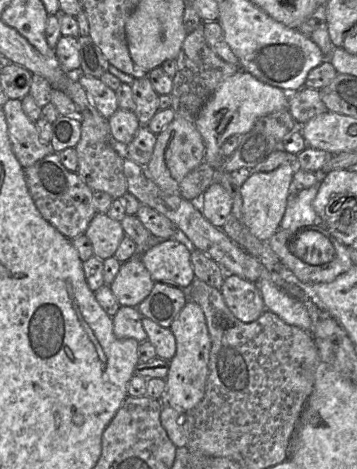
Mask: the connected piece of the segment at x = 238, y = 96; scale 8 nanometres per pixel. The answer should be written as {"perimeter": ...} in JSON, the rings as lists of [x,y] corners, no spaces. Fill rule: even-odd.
{"perimeter":[[[244,70],[226,78],[213,92],[205,103],[194,124],[205,143],[204,163],[215,169],[213,181],[219,183],[228,192],[232,199],[231,213],[242,223],[243,200],[240,187],[232,179],[230,173],[223,169],[223,160],[220,147],[224,141],[235,135],[240,136],[249,132],[263,116],[280,110],[288,109],[289,94],[280,88],[270,86],[256,79]]]}

